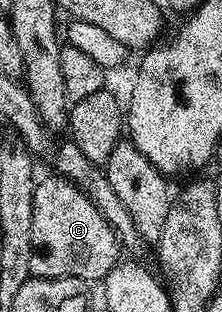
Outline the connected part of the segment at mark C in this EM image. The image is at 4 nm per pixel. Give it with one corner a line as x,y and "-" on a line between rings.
43,177
37,183
31,213
31,277
77,277
85,282
98,282
119,261
120,243
116,232
105,222
97,207
64,177

